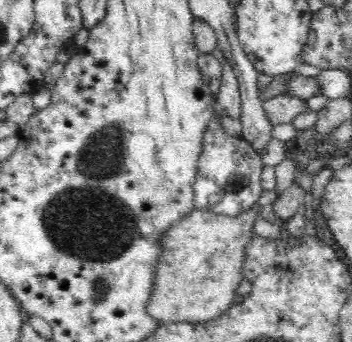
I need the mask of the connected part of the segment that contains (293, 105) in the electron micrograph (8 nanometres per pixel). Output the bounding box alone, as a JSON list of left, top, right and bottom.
[264,91,310,127]

